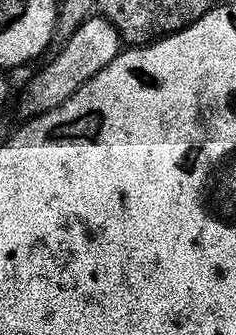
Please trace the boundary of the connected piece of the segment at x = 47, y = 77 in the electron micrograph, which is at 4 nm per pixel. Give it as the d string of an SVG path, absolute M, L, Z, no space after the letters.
M92 17L62 46L63 52L44 71L39 71L32 77L31 88L24 93L23 100L19 103L20 113L27 115L23 117L53 113L53 109L65 105L65 101L69 101L69 97L73 97L84 85L93 81L93 77L101 73L101 69L113 65L115 58L124 50L125 44L109 20Z

